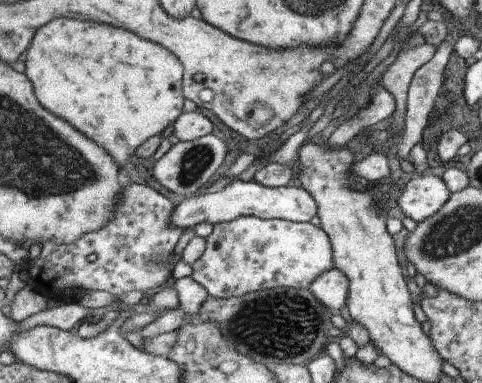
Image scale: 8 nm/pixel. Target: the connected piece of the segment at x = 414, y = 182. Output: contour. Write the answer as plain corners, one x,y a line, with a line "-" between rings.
416,172
401,187
395,214
410,218
416,224
435,214
450,196
439,176
425,176

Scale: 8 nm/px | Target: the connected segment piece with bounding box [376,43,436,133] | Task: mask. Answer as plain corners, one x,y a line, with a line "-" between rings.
426,43
407,48
407,50
400,48
393,64
376,80
385,90
389,90
389,94
395,100
395,110
391,114
390,125
395,133
403,128
407,87
410,84
411,76
419,66
428,62
435,52
436,46

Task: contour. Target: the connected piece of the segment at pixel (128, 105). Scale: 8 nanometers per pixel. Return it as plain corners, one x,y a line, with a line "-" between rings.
59,17
41,26
25,52
25,76
33,82
35,96
43,108
67,120
73,128
95,140
116,164
125,164
135,148
160,135
183,113
183,66
173,52
163,46
137,38
131,32
111,26

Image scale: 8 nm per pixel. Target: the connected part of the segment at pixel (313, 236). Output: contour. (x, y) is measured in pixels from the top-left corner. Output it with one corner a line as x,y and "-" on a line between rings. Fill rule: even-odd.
237,216
229,222
213,224
213,230
205,237
203,254
190,265
191,278
208,296
221,299
239,297
247,293
271,287
305,287
333,265
331,244
321,228
310,222
293,223
284,219
261,219
257,216

